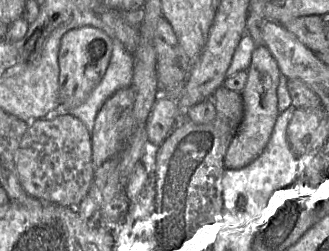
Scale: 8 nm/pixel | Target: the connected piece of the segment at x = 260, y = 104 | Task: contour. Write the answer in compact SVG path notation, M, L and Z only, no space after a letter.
M257 46L254 49L247 73L246 85L241 92L244 108L243 119L226 152L224 158L225 170L240 170L260 156L271 137L279 116L277 88L281 72L274 56L267 47Z

